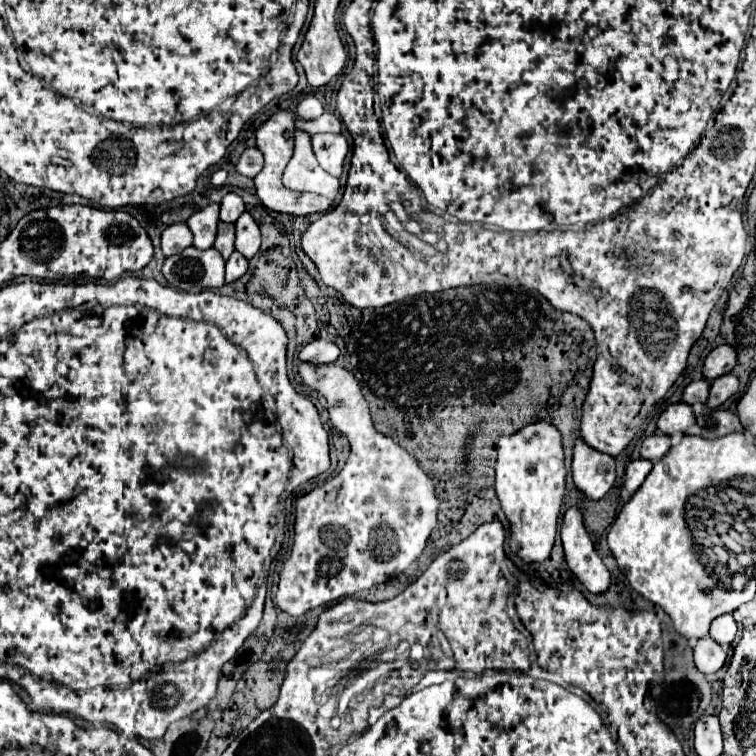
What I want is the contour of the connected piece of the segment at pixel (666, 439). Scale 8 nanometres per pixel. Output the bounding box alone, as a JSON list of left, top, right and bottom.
[641,433,671,463]

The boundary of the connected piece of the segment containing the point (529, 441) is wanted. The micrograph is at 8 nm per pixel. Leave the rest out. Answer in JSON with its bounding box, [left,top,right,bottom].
[495,421,565,563]

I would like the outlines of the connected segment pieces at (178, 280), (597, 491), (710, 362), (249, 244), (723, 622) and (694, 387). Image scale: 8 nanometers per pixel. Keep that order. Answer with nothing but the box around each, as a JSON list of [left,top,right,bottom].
[[163,245,225,291],[571,439,615,499],[703,345,737,379],[235,211,261,259],[711,613,737,647],[683,379,711,405]]

